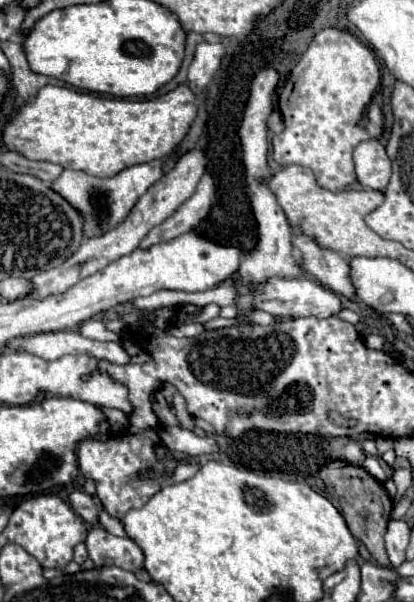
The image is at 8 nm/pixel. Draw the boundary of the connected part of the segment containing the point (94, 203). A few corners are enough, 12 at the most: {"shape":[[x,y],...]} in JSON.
{"shape":[[162,161],[94,177],[66,169],[50,187],[84,213],[84,235],[120,225],[162,177]]}

